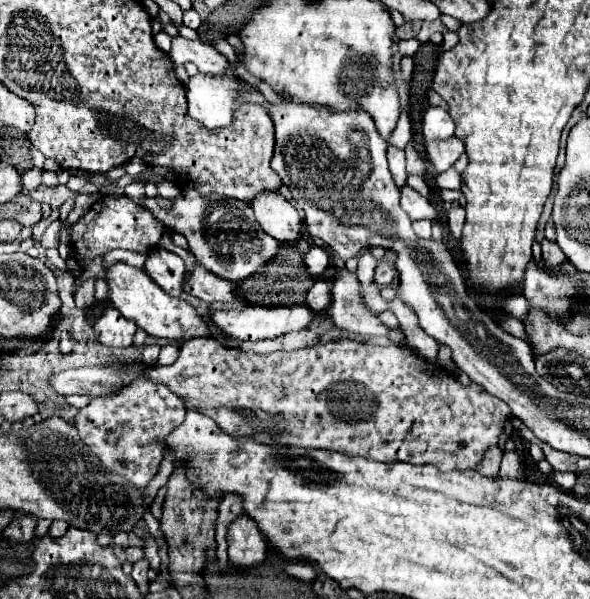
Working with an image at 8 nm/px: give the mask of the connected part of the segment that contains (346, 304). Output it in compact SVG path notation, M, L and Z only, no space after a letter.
M346 267L338 273L332 285L332 305L328 309L328 317L336 327L354 331L354 333L368 333L368 335L390 335L394 331L402 333L402 327L392 329L384 325L378 315L366 307L362 299L362 285L356 277L356 271L348 271Z

